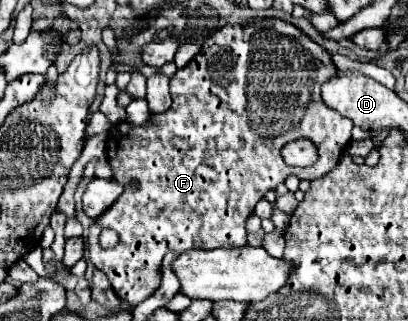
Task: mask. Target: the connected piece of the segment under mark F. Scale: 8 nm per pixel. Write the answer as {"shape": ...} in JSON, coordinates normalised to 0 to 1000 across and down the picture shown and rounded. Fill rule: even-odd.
{"shape":[[[627,59],[608,78],[554,78],[534,90],[500,128],[490,165],[417,246],[422,333],[407,352],[368,358],[343,396],[289,383],[270,402],[260,489],[304,601],[279,645],[221,707],[216,757],[221,813],[235,838],[260,850],[299,938],[338,950],[387,900],[392,819],[407,782],[451,788],[461,776],[593,769],[603,757],[603,682],[657,595],[696,570],[706,545],[770,564],[828,514],[858,445],[863,377],[848,377],[833,352],[819,352],[819,340],[799,340],[784,302],[789,259],[819,240],[824,215],[814,196],[775,184],[794,171],[794,184],[804,184],[809,171],[750,109],[725,121],[721,90],[721,78],[686,59]],[[725,433],[755,433],[775,452],[779,502],[770,514],[706,520],[696,508],[686,464]],[[324,564],[338,564],[338,589],[319,589]],[[255,707],[279,713],[294,738],[279,776],[255,776],[240,751],[245,713]]]}

